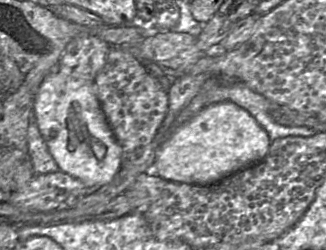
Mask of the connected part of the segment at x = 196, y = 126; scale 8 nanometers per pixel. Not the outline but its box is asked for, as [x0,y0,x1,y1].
[153,100,270,185]

